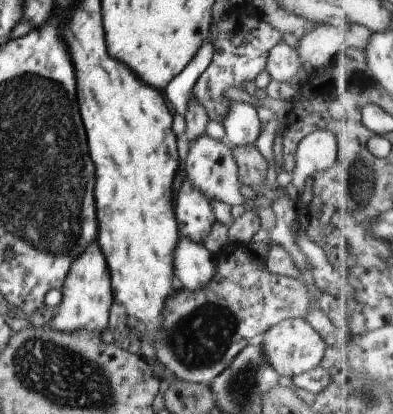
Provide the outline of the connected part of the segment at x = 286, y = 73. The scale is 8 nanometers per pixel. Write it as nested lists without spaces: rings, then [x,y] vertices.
[[[283,40],[275,45],[268,54],[266,70],[270,78],[283,82],[297,76],[302,64],[291,41]]]

